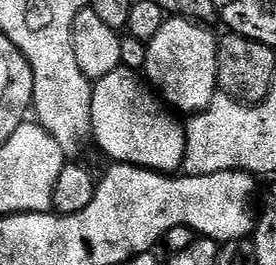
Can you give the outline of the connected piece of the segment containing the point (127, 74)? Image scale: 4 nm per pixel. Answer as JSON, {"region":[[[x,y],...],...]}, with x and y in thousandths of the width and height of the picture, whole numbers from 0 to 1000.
{"region":[[[438,249],[344,302],[330,506],[348,506],[366,562],[420,615],[475,615],[482,630],[533,630],[540,645],[583,653],[649,649],[681,581],[670,468],[634,449],[641,438],[569,370],[518,294],[493,291],[489,264]]]}

